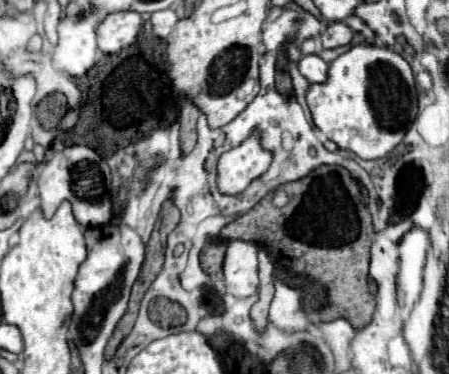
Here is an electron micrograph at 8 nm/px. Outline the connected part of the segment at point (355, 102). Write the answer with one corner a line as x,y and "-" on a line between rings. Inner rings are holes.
356,45
350,51
342,53
330,63
326,83
310,85
308,89
308,107
316,127
332,139
340,149
356,153
360,159
380,159
386,157
402,139
408,129
412,103
416,103
416,87
410,65
402,55
376,45

